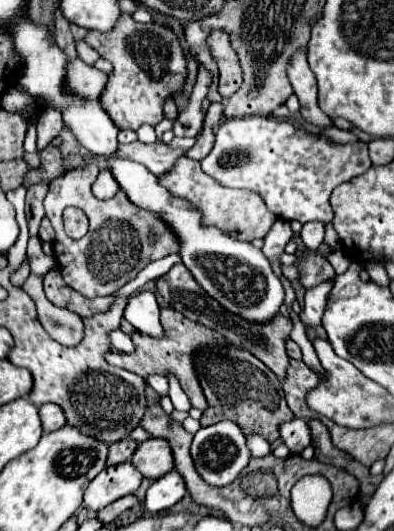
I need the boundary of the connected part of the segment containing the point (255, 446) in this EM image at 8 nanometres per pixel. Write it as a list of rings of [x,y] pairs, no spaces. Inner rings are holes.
[[[248,434],[246,436],[246,444],[248,444],[252,456],[264,456],[264,454],[272,452],[270,444],[262,436],[258,436],[258,434]]]

